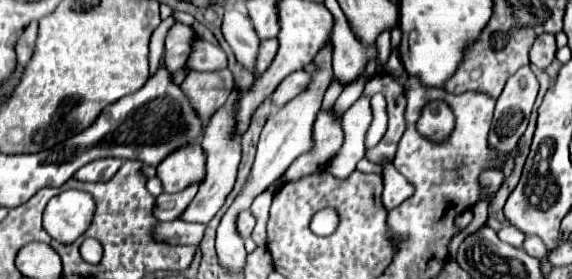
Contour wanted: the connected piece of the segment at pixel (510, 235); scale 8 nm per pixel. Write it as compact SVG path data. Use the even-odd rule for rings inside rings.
M506 226L506 228L502 228L502 230L498 230L496 232L498 234L498 238L502 238L502 242L508 242L510 246L522 246L522 242L524 242L524 234L518 230L518 228L514 228L514 226Z

